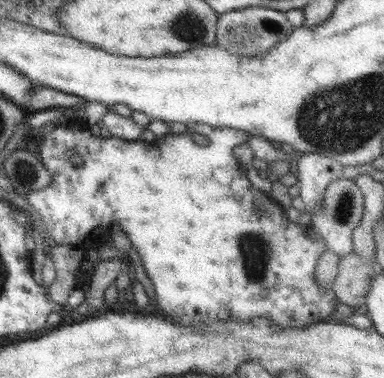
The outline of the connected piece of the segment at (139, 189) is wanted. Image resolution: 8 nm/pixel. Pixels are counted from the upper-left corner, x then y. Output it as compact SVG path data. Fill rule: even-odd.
M197 123L186 124L185 128L187 131L202 134L202 136L208 138L208 143L205 146L200 146L192 141L188 133L175 134L169 132L156 137L149 143L137 144L135 141L110 140L110 138L100 137L100 135L92 136L86 134L84 128L72 130L72 128L64 127L64 125L54 126L53 131L44 133L40 138L38 156L40 156L43 168L51 175L51 182L38 190L29 192L24 196L24 199L32 206L32 214L38 214L42 219L44 225L42 230L48 234L50 245L76 245L88 237L94 228L100 228L102 225L111 227L110 224L116 222L120 226L120 230L126 234L126 238L130 240L132 248L140 254L146 276L150 276L152 286L156 290L158 307L162 310L164 316L170 318L174 323L180 324L180 326L202 327L202 325L212 325L216 323L216 320L220 320L220 322L234 320L236 323L244 323L244 320L257 319L265 322L264 324L280 327L280 329L302 328L316 323L326 316L331 316L336 312L335 306L338 301L336 301L336 297L334 297L330 288L323 290L316 284L314 276L317 258L326 251L323 240L313 231L310 225L298 225L294 217L289 217L289 211L284 210L269 194L256 190L245 176L245 168L241 168L239 161L233 155L232 148L247 142L250 137L249 132L230 127L218 128ZM71 152L75 152L76 156L80 156L82 159L80 166L74 166L70 161L69 155Z

